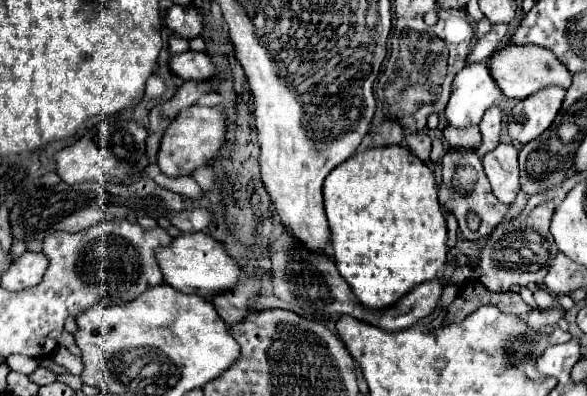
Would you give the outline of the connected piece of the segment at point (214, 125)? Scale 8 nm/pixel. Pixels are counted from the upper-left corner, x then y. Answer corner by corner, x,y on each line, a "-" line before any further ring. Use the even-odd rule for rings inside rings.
187,107
183,109
175,121
165,129
165,135
159,145
157,153
157,165
161,173
169,177
183,177
191,175
197,167
207,165
211,157
221,149
223,137
227,133
225,115
219,109
213,107

